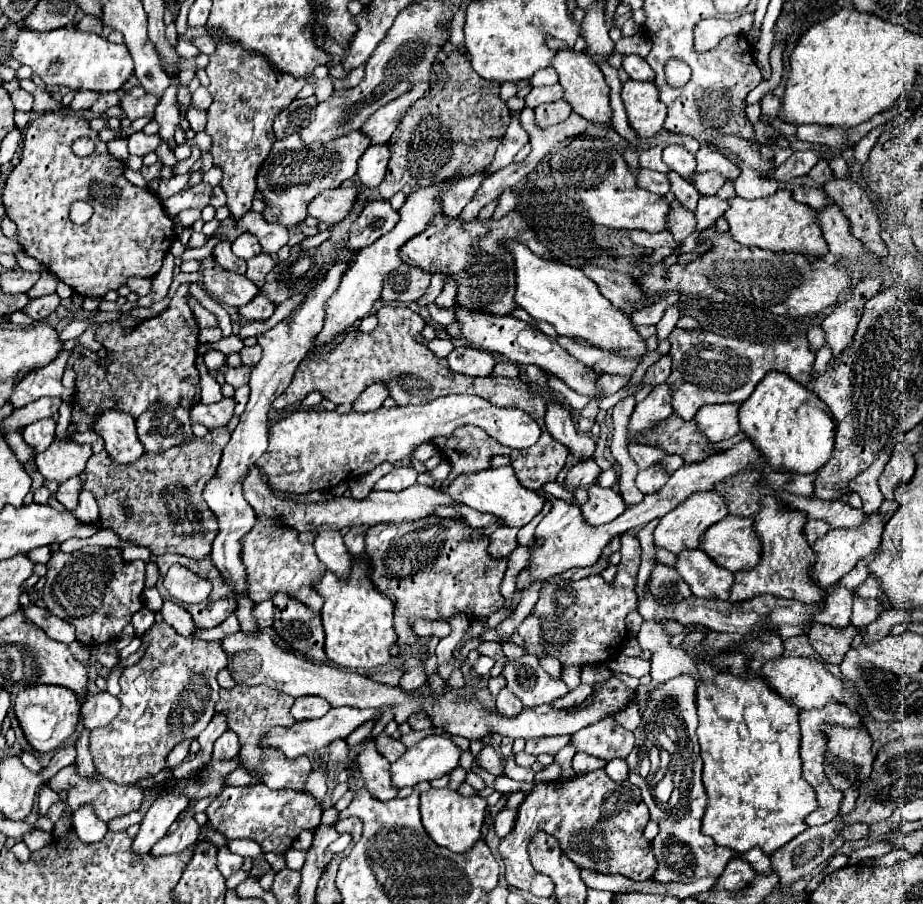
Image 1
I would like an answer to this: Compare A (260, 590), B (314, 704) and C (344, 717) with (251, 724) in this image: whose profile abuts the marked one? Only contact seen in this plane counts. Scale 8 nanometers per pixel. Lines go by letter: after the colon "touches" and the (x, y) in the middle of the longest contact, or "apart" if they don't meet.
A: apart
B: touches (290, 710)
C: touches (278, 748)

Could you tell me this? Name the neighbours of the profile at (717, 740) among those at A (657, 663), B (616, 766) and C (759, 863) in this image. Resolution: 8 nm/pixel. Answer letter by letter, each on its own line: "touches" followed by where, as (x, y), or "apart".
A: touches (698, 672)
B: apart
C: touches (756, 847)

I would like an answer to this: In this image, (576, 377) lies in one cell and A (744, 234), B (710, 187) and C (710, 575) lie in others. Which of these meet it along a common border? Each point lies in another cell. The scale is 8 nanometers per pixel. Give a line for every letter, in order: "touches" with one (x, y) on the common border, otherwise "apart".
A: apart
B: apart
C: apart

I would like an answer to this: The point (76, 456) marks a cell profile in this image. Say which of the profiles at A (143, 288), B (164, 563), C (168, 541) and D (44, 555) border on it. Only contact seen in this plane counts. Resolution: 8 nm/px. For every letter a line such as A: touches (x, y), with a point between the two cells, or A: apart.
A: apart
B: apart
C: touches (86, 463)
D: apart

